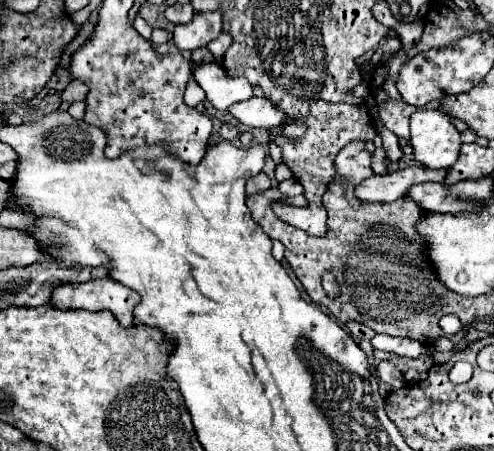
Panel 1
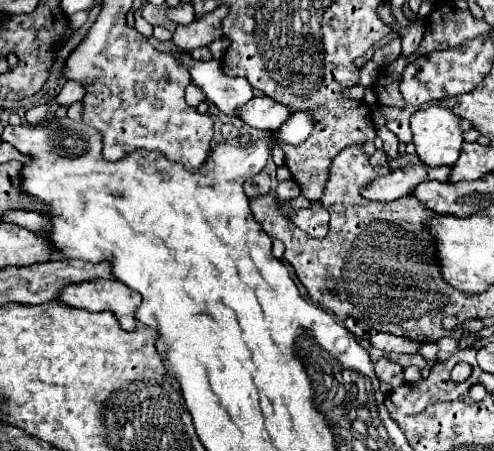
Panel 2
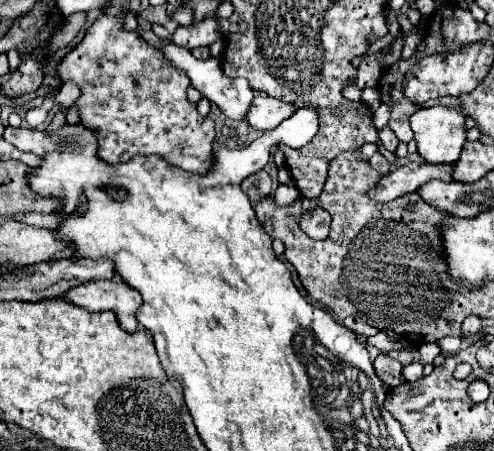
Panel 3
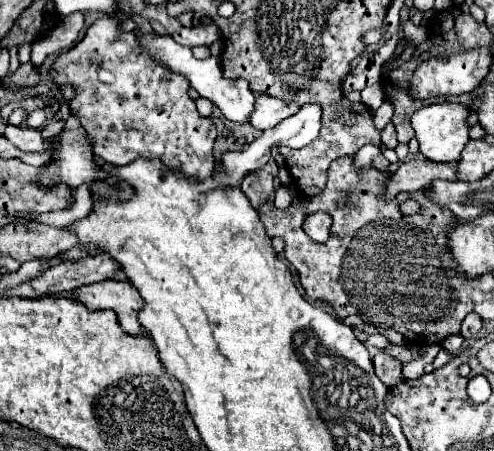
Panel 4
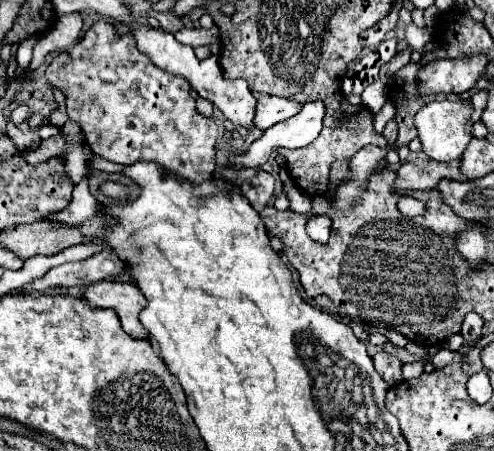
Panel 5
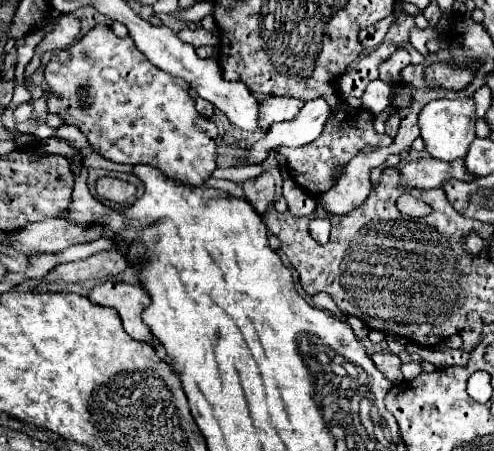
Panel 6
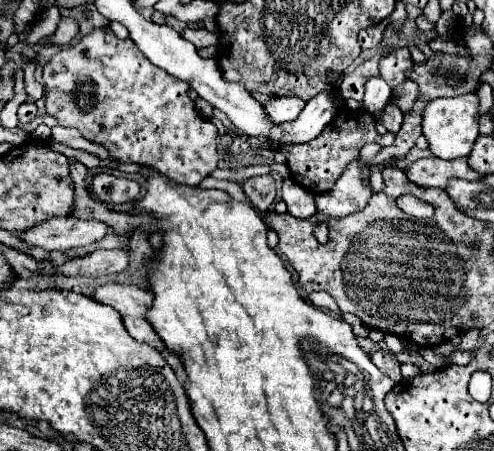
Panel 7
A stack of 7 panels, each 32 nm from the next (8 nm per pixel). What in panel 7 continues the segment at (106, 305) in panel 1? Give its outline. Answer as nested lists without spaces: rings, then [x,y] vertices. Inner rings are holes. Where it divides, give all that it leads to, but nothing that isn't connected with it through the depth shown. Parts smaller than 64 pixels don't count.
[[[104,284],[94,290],[92,298],[100,304],[108,304],[116,308],[122,316],[124,328],[128,334],[138,340],[146,342],[150,346],[156,346],[162,350],[160,338],[156,336],[154,328],[144,320],[144,312],[152,306],[154,296],[148,290],[142,290],[138,286],[128,286],[128,284]]]

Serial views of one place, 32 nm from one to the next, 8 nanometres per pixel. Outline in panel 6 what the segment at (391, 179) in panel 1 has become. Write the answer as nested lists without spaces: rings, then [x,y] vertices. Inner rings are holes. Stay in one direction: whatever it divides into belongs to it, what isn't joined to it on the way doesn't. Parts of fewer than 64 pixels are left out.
[[[418,158],[400,168],[400,186],[402,188],[440,188],[444,180],[474,180],[476,176],[468,174],[464,160],[436,160],[436,158]]]

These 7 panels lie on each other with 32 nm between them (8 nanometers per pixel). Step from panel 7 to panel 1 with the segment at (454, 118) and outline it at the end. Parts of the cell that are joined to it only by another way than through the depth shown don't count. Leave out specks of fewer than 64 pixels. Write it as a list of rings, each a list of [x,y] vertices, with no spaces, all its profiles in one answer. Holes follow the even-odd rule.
[[[416,110],[410,116],[410,144],[416,162],[426,168],[446,170],[458,160],[462,142],[450,120],[448,114],[436,110]]]

